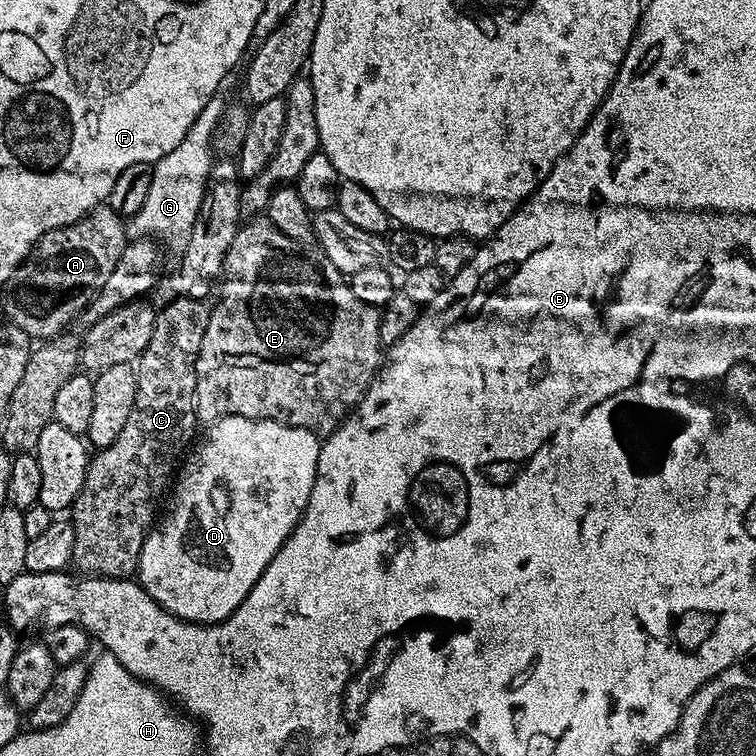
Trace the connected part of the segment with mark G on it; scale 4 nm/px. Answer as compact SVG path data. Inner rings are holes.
M220 94L212 96L210 102L202 106L198 118L194 118L190 130L186 130L186 138L182 138L182 142L178 142L170 154L152 165L152 181L146 202L142 202L142 210L138 210L138 214L130 217L126 224L133 237L179 241L187 237L194 226L194 218L202 206L204 187L214 163L214 137L226 107L222 97Z

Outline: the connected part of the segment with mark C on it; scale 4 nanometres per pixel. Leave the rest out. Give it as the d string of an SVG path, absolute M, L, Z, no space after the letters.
M184 295L188 296L180 296L177 300L170 301L164 309L161 307L157 311L154 334L150 334L146 350L142 350L142 354L134 361L134 410L130 410L130 418L126 418L126 426L122 426L122 434L118 434L118 438L114 438L110 446L99 449L89 459L82 490L70 509L70 521L74 530L71 563L77 573L109 576L115 580L131 577L135 573L142 554L142 542L157 519L156 503L159 502L164 487L167 484L169 487L182 453L193 443L197 435L198 421L194 402L196 359L212 310L207 303L204 305L202 301L195 300L192 297L195 295Z

